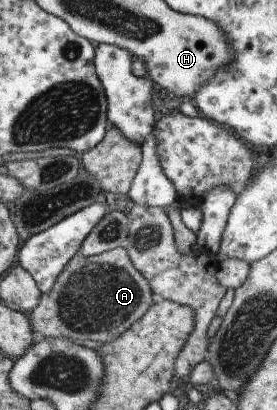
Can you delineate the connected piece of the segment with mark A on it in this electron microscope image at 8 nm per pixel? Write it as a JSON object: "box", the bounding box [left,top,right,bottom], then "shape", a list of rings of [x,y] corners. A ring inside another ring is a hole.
{"box":[26,247,155,344],"shape":[[[124,247],[114,248],[95,256],[84,257],[76,253],[57,275],[52,289],[47,294],[39,294],[36,307],[33,307],[26,315],[29,318],[31,331],[36,331],[45,338],[66,338],[71,341],[93,341],[103,344],[112,341],[130,328],[146,313],[155,298],[146,279],[134,269]]]}

